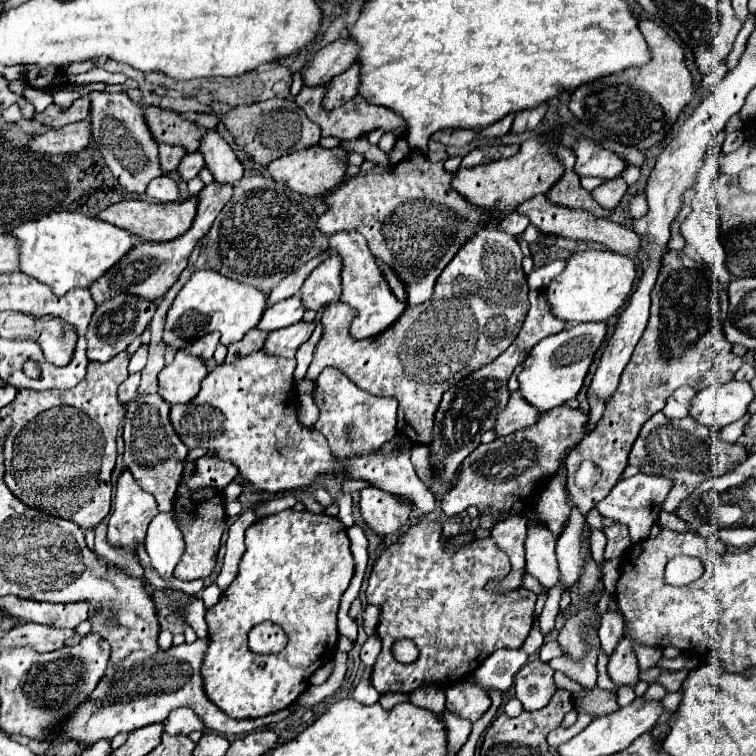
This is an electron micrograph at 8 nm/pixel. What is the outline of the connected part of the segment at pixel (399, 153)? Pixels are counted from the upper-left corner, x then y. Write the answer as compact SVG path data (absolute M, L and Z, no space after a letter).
M398 139L389 155L389 162L391 165L396 165L402 161L410 153L410 148L406 139Z

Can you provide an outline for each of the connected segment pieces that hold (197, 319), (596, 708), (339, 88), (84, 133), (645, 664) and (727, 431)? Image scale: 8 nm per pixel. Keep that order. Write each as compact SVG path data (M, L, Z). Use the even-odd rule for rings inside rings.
M200 270L192 274L192 278L178 292L172 308L168 310L164 342L174 348L186 348L196 338L218 330L222 334L220 342L228 346L232 342L242 340L242 336L246 336L248 330L256 328L264 310L266 310L264 292L256 290L254 286L224 278L214 270Z
M594 688L590 694L584 694L578 698L578 704L588 710L594 716L606 716L614 710L618 710L616 704L616 694L614 692L606 692L600 688Z
M354 62L350 70L334 76L328 84L328 92L324 98L326 108L336 108L346 104L358 94L360 88L360 62Z
M90 120L68 124L60 130L34 134L28 148L38 154L70 154L82 150L90 142Z
M640 646L640 648L636 650L636 656L638 656L638 664L640 664L640 670L648 670L648 668L656 666L656 664L662 660L662 649Z
M746 412L746 416L742 416L740 420L736 420L736 422L732 422L732 424L728 424L726 428L722 428L720 430L720 438L724 440L728 440L728 442L736 442L742 434L744 434L744 426L748 424L748 420L750 420L750 412Z

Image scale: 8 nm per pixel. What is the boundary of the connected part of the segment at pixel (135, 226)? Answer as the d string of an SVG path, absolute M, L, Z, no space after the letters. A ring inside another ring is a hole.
M190 196L184 202L168 202L168 204L144 202L144 200L122 200L118 204L108 206L106 210L102 210L98 214L98 218L106 220L118 228L124 228L130 234L136 234L144 240L170 242L170 240L182 236L182 232L186 232L186 228L190 228L192 220L194 220L194 212L196 212L196 196Z

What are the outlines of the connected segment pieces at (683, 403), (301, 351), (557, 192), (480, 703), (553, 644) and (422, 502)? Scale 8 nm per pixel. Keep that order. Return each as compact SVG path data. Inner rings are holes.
M678 388L668 400L666 400L666 406L664 406L664 414L668 418L686 418L690 414L690 404L692 404L692 398L694 398L696 390L694 388Z
M316 324L316 328L314 328L312 336L308 338L308 342L306 342L302 348L298 348L298 352L296 352L298 366L296 366L296 372L294 372L294 380L296 380L296 382L298 382L300 378L304 378L306 370L308 370L308 366L310 366L310 362L312 362L312 352L314 352L314 346L318 344L320 336L322 336L322 326L320 326L320 324Z
M574 170L564 172L564 176L546 192L546 198L554 200L554 204L562 204L562 208L586 208L598 218L607 218L613 213L613 211L598 206L590 198L590 194L580 186L578 174Z
M456 682L446 688L446 708L456 716L474 722L490 708L490 698L480 686Z
M550 641L543 644L539 650L539 659L542 662L548 662L556 657L563 657L564 652L558 645L557 641Z
M402 438L402 444L400 444L400 454L396 458L384 458L380 452L372 454L372 456L366 456L366 458L354 458L350 462L344 464L344 468L348 468L350 472L350 478L364 478L364 480L370 480L374 482L374 486L382 488L384 492L390 492L390 494L400 494L400 496L406 496L414 502L414 506L428 514L434 510L434 494L426 488L426 484L420 482L420 478L416 476L414 472L414 466L410 462L410 440L408 438Z

